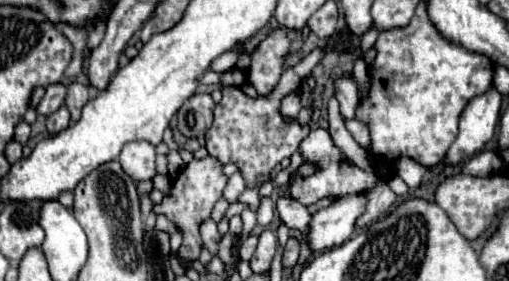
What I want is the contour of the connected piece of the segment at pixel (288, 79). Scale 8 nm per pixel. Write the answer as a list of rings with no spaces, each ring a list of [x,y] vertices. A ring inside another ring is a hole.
[[[315,49],[295,67],[289,67],[279,79],[279,85],[267,97],[251,99],[239,87],[223,89],[223,99],[215,107],[215,121],[207,131],[207,151],[221,165],[227,165],[227,163],[237,165],[247,187],[253,187],[255,179],[261,173],[273,173],[285,157],[291,157],[297,151],[301,139],[305,139],[305,135],[309,133],[309,127],[301,127],[297,121],[283,119],[279,115],[279,103],[285,95],[289,95],[289,91],[293,91],[311,73],[311,69],[321,59],[323,59],[323,49]]]

